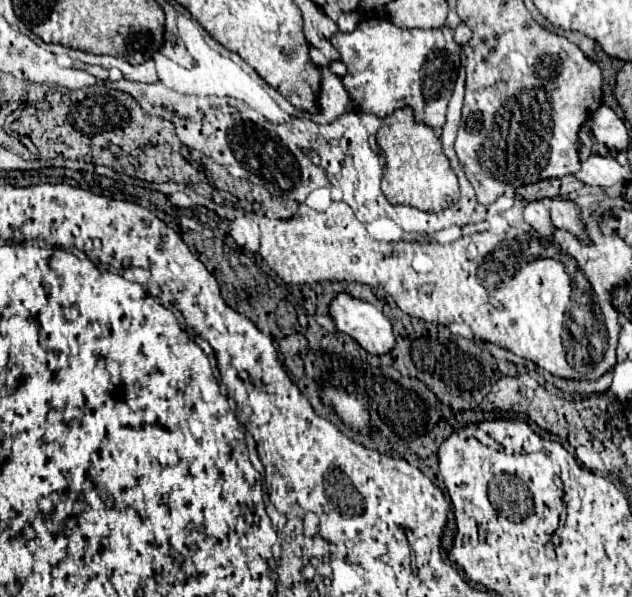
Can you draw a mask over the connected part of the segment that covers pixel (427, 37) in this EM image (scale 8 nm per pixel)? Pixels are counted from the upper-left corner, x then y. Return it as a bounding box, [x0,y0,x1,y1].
[331,17,461,131]

